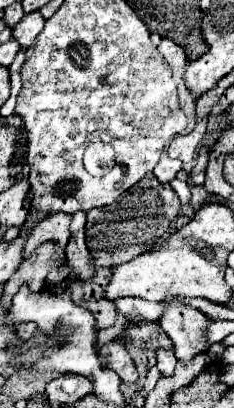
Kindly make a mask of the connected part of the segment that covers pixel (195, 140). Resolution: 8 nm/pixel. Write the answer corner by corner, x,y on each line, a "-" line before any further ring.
195,123
195,129
189,135
177,135
169,145
169,157
179,159
183,163
189,163
195,159
195,153
203,141
207,123

